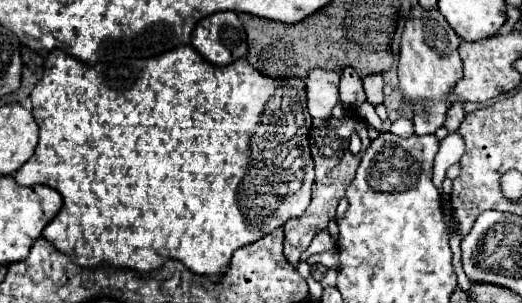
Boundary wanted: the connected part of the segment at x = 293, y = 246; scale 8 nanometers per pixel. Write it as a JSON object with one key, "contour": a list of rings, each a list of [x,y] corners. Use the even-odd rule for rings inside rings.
{"contour":[[[349,114],[345,118],[331,118],[317,128],[311,128],[311,156],[315,162],[315,182],[313,182],[313,192],[311,192],[311,204],[307,206],[307,212],[303,212],[303,216],[291,218],[287,220],[287,224],[283,224],[283,232],[285,232],[283,252],[285,252],[287,262],[291,262],[291,266],[299,264],[301,254],[309,248],[315,234],[327,230],[329,220],[335,220],[337,202],[345,196],[345,190],[355,178],[355,170],[361,162],[361,154],[353,156],[349,152],[349,138],[353,134],[361,134],[367,146],[369,138],[365,138],[365,130],[367,128],[363,120],[359,120],[355,114]]]}

